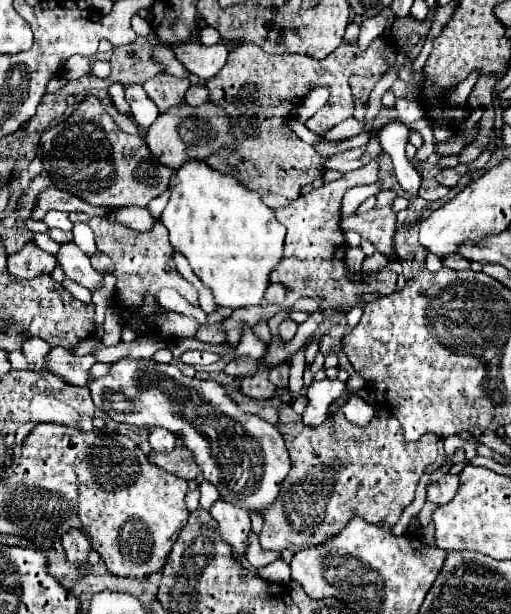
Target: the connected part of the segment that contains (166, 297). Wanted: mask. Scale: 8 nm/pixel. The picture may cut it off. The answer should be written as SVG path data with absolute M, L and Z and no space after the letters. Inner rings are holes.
M162 289L156 299L158 299L158 303L160 303L162 307L172 309L172 311L178 311L178 313L182 313L182 315L190 315L190 317L198 319L198 323L206 323L206 321L208 321L208 315L206 315L200 307L190 305L190 303L188 303L184 297L180 297L174 289Z

